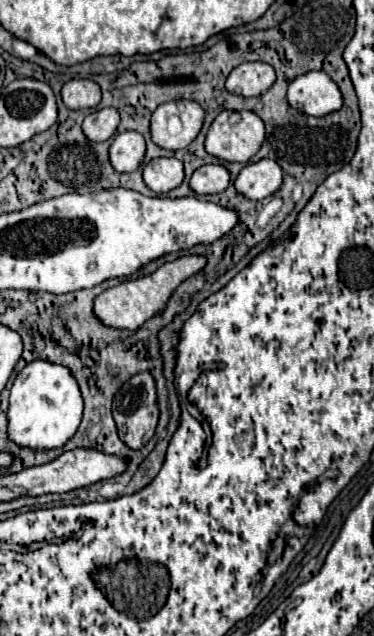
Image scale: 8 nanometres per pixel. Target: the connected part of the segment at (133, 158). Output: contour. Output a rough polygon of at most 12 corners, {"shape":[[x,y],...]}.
{"shape":[[128,130],[114,138],[110,164],[134,172],[146,152],[142,134]]}

